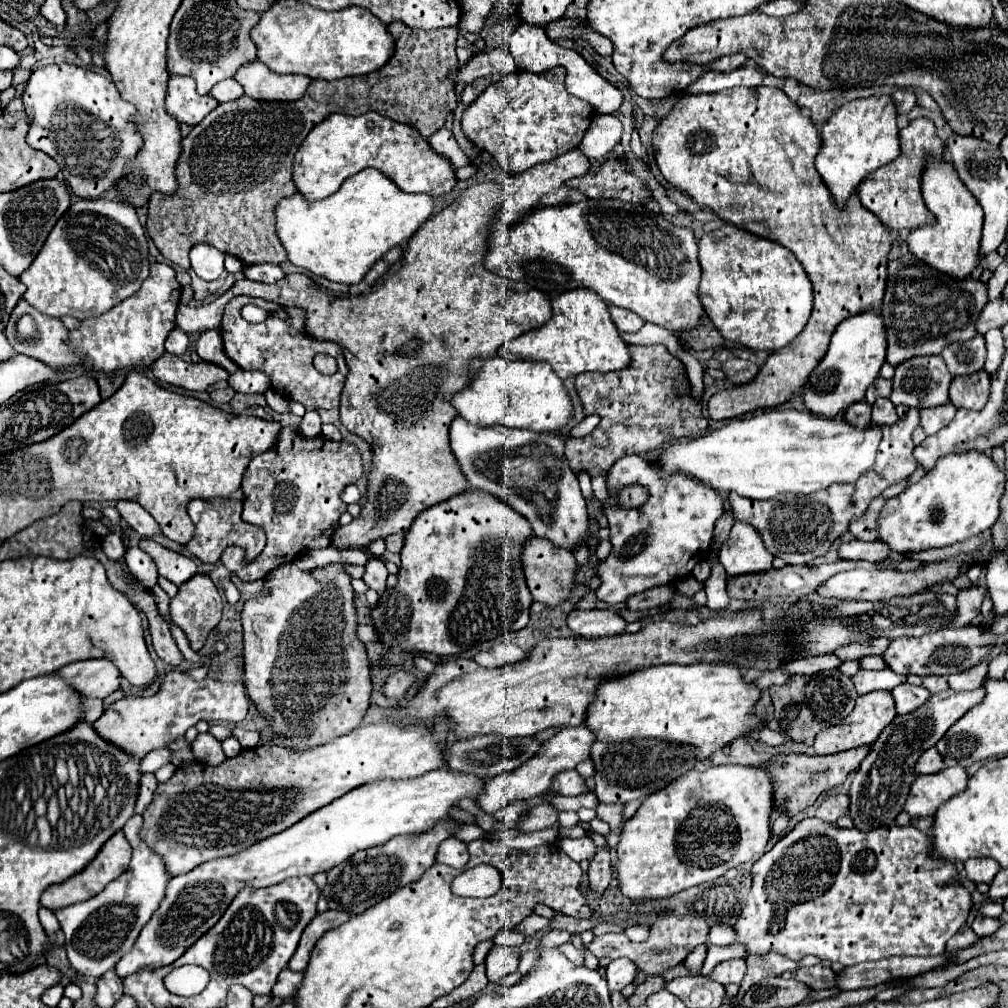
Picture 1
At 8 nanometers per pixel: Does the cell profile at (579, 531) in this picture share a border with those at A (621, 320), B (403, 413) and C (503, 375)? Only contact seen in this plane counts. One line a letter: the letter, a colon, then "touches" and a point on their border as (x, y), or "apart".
A: apart
B: touches (454, 455)
C: touches (504, 425)

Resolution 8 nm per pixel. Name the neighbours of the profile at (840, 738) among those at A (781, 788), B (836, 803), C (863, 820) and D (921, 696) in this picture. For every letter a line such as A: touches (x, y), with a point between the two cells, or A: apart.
A: touches (842, 751)
B: apart
C: touches (883, 728)
D: touches (894, 702)

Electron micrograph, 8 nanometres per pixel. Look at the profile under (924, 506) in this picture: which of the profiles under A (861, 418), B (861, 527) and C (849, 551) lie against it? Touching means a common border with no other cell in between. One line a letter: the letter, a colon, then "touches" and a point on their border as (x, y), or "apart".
A: apart
B: touches (878, 517)
C: touches (886, 544)

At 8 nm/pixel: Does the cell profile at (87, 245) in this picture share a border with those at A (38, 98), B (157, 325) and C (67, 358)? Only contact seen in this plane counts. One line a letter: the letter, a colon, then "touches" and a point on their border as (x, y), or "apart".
A: touches (88, 199)
B: touches (122, 299)
C: touches (39, 310)

